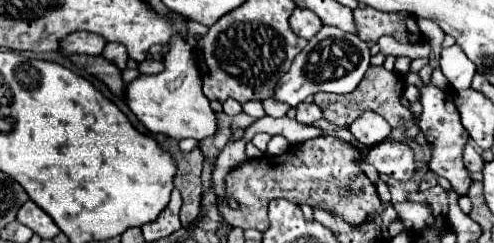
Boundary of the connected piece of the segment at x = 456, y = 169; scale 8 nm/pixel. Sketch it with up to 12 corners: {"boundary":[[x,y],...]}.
{"boundary":[[405,82],[421,92],[417,124],[433,142],[429,168],[463,196],[471,178],[463,164],[469,134],[449,90]]}

